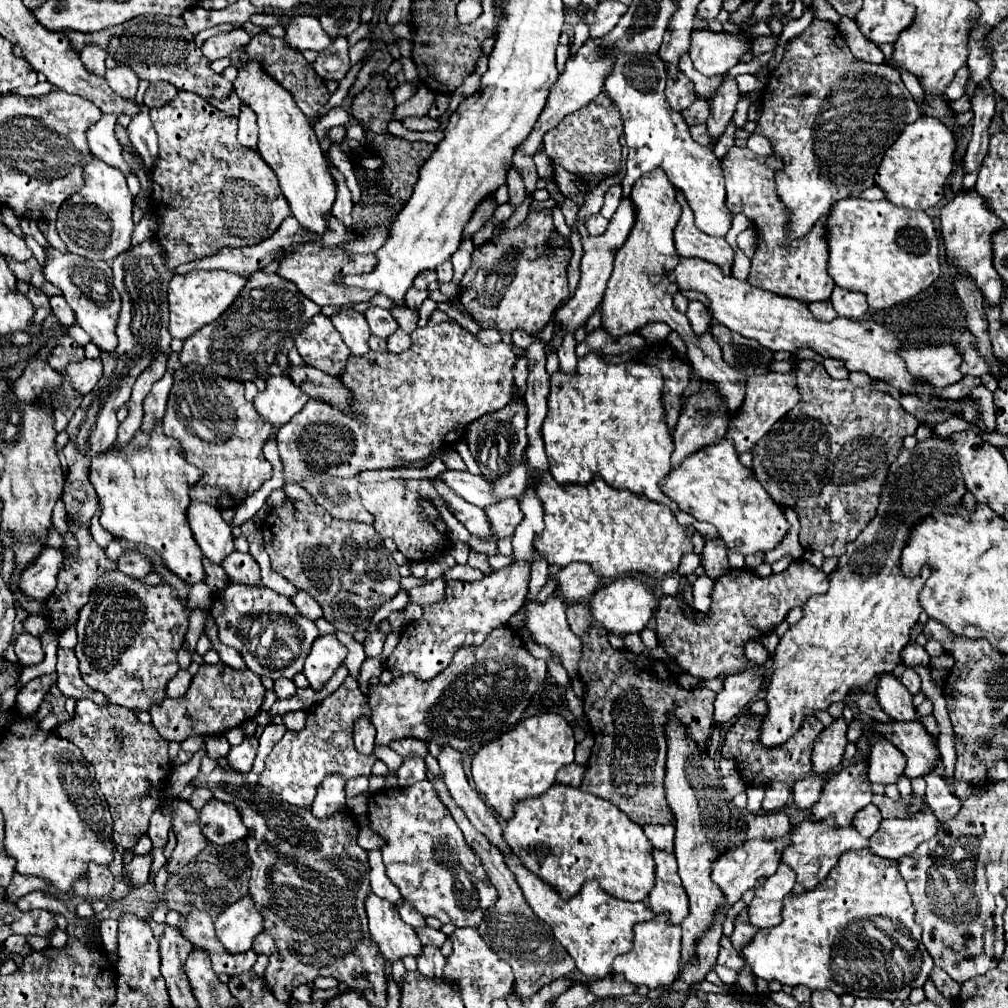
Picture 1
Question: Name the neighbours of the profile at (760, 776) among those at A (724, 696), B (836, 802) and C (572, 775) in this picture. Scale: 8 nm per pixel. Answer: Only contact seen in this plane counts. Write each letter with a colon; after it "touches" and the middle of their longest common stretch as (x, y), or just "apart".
A: touches (734, 719)
B: apart
C: apart

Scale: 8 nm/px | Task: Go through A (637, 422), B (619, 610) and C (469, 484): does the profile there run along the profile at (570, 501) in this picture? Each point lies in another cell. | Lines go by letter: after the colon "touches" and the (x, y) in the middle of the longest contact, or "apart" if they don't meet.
A: touches (627, 490)
B: touches (613, 579)
C: apart

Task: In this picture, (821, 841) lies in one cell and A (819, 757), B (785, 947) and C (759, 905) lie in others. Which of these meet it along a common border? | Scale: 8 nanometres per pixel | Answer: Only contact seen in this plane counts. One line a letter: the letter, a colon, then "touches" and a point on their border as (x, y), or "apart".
A: apart
B: touches (835, 865)
C: touches (791, 870)

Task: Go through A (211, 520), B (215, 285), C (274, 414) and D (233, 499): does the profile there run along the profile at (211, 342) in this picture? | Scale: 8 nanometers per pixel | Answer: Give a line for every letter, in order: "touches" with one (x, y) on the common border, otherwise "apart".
A: apart
B: touches (220, 314)
C: touches (277, 375)
D: touches (215, 372)

